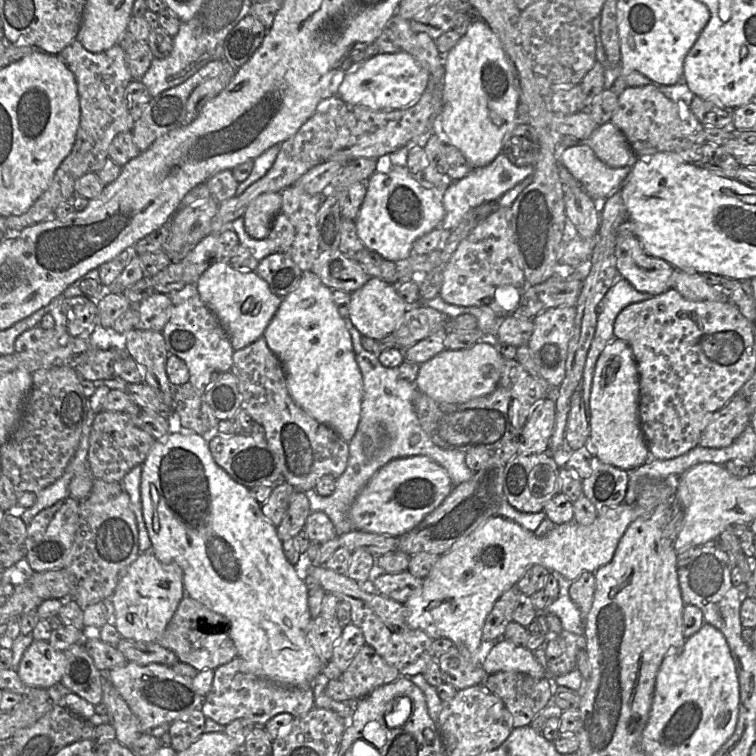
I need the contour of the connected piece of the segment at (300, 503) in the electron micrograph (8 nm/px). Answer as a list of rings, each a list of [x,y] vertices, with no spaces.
[[[295,490],[289,499],[289,506],[277,527],[281,541],[294,538],[304,528],[306,520],[311,513],[307,496],[300,490]]]

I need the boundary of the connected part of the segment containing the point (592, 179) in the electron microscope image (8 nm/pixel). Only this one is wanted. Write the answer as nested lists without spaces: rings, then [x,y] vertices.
[[[579,142],[561,148],[559,153],[556,152],[556,160],[570,171],[587,195],[598,203],[620,190],[632,167],[611,168],[595,155],[591,147]]]

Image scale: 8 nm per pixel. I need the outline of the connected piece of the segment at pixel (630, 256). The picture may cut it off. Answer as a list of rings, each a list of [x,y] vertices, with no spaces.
[[[621,236],[615,246],[620,277],[639,292],[659,295],[672,287],[675,268],[667,261],[648,255],[637,236]]]

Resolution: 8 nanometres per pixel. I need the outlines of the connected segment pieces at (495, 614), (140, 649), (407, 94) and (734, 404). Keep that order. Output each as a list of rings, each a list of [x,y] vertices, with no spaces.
[[[515,584],[498,598],[486,617],[482,630],[483,640],[504,638],[507,625],[513,621],[513,613],[521,594],[522,592]]]
[[[122,638],[116,646],[129,662],[139,665],[151,663],[173,666],[179,659],[177,655],[157,642],[143,642]]]
[[[380,53],[357,68],[350,69],[341,82],[337,96],[348,105],[361,105],[372,110],[392,111],[414,105],[425,91],[428,73],[409,53]]]
[[[737,393],[714,414],[701,434],[699,446],[708,448],[730,446],[750,424],[752,414],[748,398]]]

